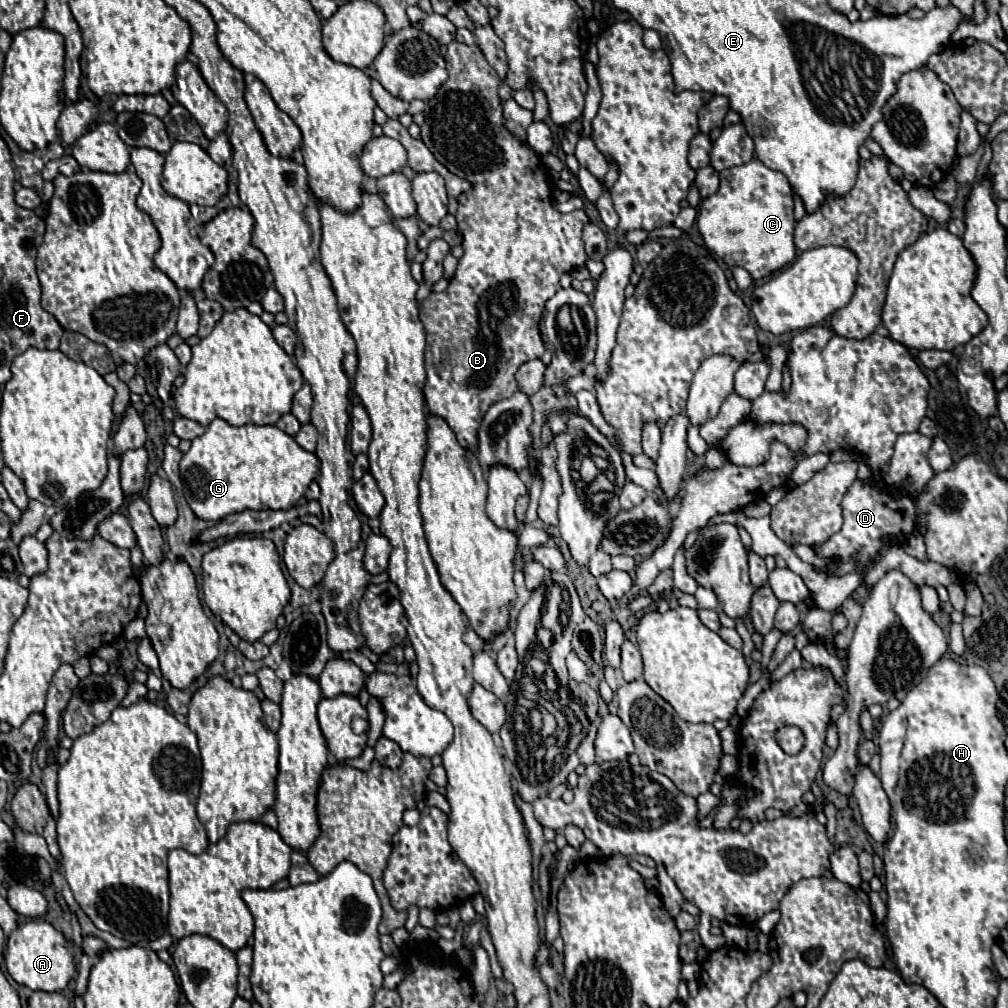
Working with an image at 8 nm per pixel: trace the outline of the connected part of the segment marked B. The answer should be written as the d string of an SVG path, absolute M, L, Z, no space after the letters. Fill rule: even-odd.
M452 40L448 44L446 60L450 78L438 94L428 100L422 142L450 172L468 178L472 190L458 198L460 206L456 222L462 234L464 256L458 260L456 274L444 292L432 292L424 302L420 302L420 320L426 328L424 396L428 412L442 416L464 448L476 450L476 432L486 410L494 402L510 398L518 390L514 376L520 364L542 358L546 350L538 330L544 304L558 292L562 272L572 272L586 264L588 256L584 252L582 228L588 222L588 216L584 210L574 210L570 214L554 210L552 188L544 168L538 168L536 154L504 128L498 98L500 76L486 62L482 50ZM478 192L484 194L474 202Z

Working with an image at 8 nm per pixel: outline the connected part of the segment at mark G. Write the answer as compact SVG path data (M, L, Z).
M222 418L210 422L206 432L192 440L192 448L180 460L188 506L198 518L214 522L242 510L288 510L304 496L318 472L318 456L300 448L278 426L244 424L236 428Z

